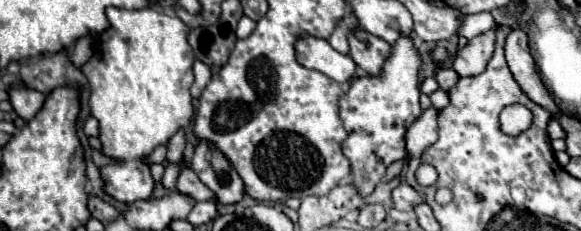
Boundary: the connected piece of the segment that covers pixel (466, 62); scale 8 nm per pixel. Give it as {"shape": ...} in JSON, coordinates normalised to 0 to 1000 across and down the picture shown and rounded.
{"shape":[[[850,126],[816,160],[799,212],[788,212],[781,247],[781,307],[792,333],[816,333],[830,316],[850,221]]]}

